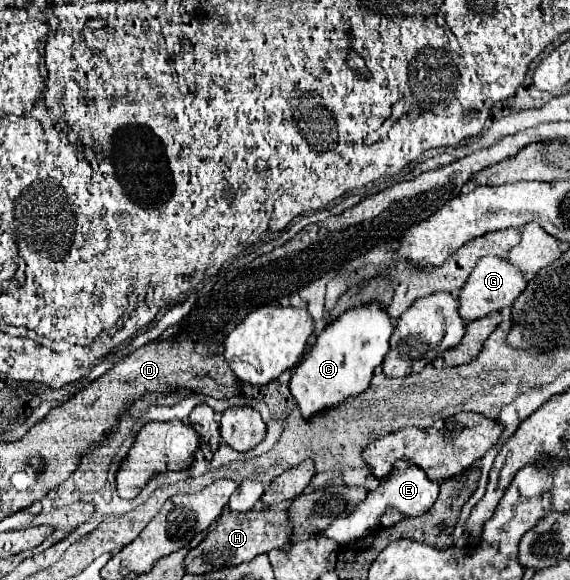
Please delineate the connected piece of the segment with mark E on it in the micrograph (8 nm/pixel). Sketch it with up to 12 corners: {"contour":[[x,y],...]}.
{"contour":[[395,461],[393,473],[325,533],[349,545],[397,509],[423,515],[439,495],[425,471]]}

